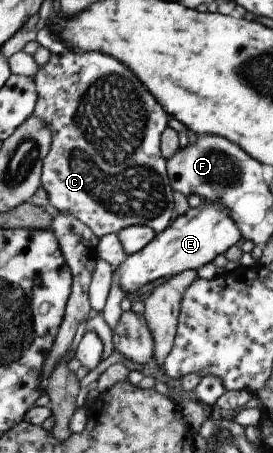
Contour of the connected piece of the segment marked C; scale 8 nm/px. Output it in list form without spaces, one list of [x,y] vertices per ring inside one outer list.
[[[41,27],[35,39],[50,53],[47,63],[31,75],[37,93],[31,117],[41,119],[51,131],[49,151],[42,158],[40,173],[40,186],[47,194],[50,210],[73,215],[98,238],[133,225],[151,227],[155,234],[163,231],[173,213],[171,183],[159,147],[169,116],[137,76],[117,59],[101,52],[69,51],[54,39],[47,27]]]

